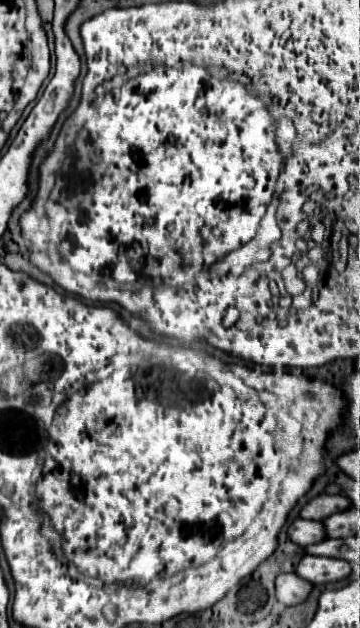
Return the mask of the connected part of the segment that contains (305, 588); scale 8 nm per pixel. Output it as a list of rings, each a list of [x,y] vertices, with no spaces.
[[[283,573],[277,577],[275,587],[277,587],[277,601],[281,605],[299,605],[309,597],[313,583],[301,579],[297,573]]]

